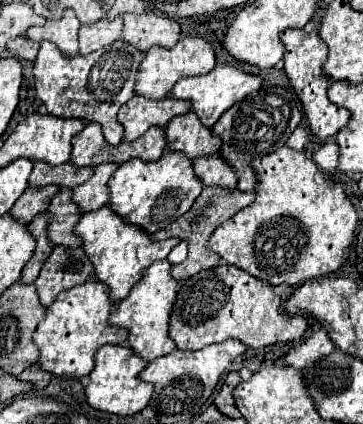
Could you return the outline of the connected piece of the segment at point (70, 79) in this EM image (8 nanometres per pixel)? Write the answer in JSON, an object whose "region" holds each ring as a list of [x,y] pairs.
{"region":[[[50,40],[40,42],[40,52],[34,60],[36,96],[46,104],[48,114],[60,118],[82,118],[88,122],[98,122],[102,126],[108,144],[116,146],[122,142],[124,128],[118,122],[118,108],[134,96],[134,82],[142,60],[142,50],[116,40],[114,44],[90,52],[86,56],[66,56]]]}

